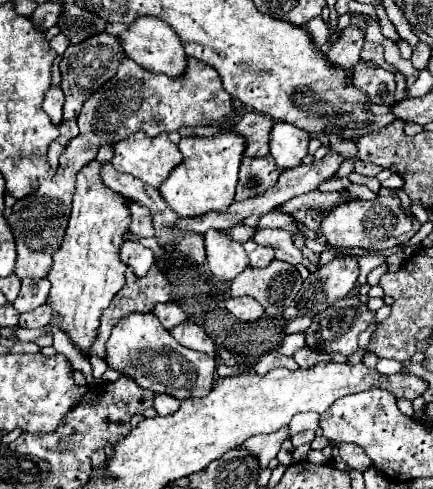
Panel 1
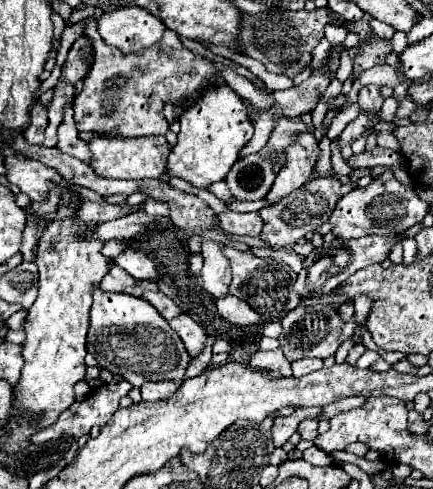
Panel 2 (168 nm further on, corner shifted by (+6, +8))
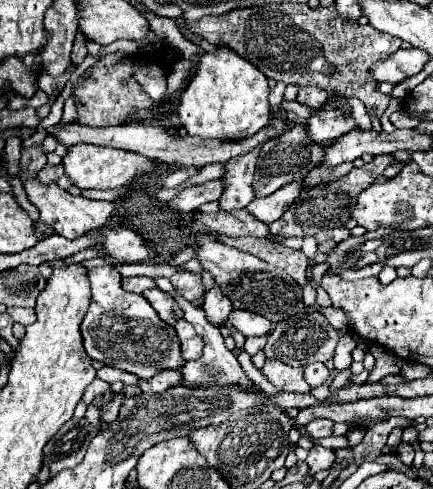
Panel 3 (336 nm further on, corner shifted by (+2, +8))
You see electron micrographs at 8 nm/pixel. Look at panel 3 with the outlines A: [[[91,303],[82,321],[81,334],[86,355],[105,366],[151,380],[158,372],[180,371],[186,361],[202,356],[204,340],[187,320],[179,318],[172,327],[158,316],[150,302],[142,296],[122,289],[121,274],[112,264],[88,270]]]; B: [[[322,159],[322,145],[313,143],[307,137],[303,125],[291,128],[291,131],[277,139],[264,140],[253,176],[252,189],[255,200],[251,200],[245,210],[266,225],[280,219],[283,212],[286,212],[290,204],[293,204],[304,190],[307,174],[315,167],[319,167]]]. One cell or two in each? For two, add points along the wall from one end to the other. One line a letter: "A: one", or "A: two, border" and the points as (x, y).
A: two, border (173, 326), (179, 340), (181, 355), (186, 360)
B: two, border (305, 178), (301, 177), (290, 181), (268, 195), (255, 198)

